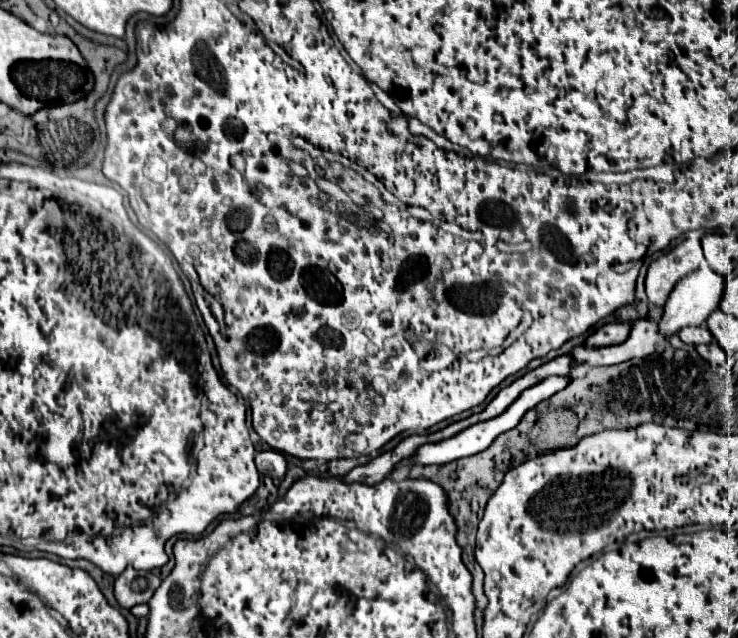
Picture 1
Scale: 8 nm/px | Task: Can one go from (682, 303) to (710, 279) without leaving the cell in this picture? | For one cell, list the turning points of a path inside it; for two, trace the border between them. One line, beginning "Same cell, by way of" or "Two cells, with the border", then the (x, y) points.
Same cell, by way of (698, 296)

